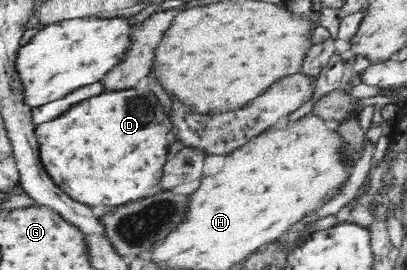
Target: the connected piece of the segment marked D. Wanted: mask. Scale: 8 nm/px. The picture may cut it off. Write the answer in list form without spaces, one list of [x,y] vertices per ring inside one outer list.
[[[139,84],[133,90],[105,92],[79,104],[71,106],[65,114],[51,122],[37,126],[37,138],[41,146],[41,158],[51,174],[51,178],[67,190],[71,198],[87,206],[123,206],[127,202],[145,198],[161,182],[163,166],[167,162],[169,128],[165,126],[165,108],[159,104],[157,96]]]

